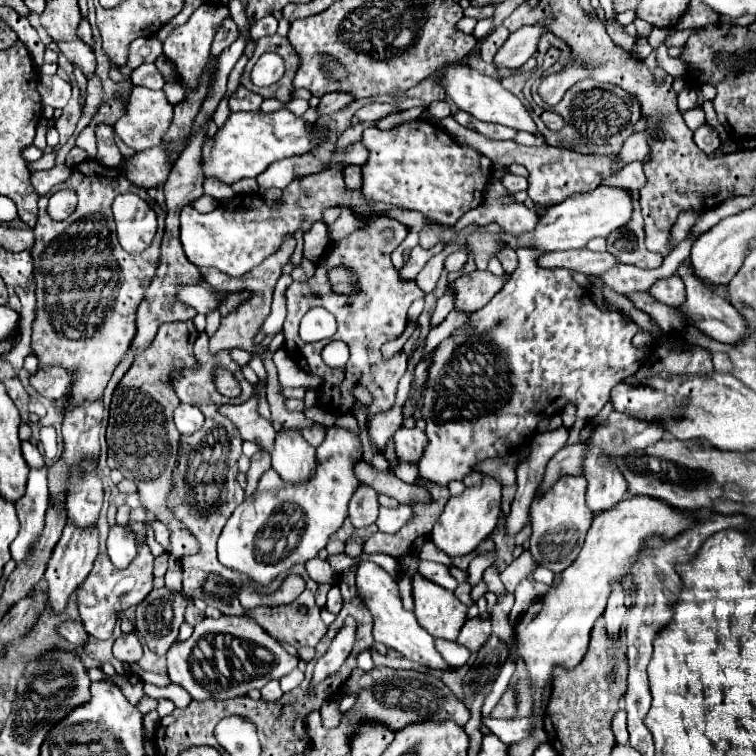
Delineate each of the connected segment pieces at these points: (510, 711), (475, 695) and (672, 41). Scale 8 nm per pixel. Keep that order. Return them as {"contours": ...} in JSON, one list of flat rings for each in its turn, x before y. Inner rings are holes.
{"contours":[[[508,685,504,695,500,697,498,705,492,709,492,717,502,717,502,719,514,719,518,713,518,701,516,701,516,689]],[[492,635,484,647,478,651,476,661,470,665,464,681,462,681,462,691,464,691,464,705,470,709,472,717,470,721,464,725,468,737,470,737,470,747,480,749,482,745,482,733,480,733,480,725,482,725,482,715,480,709,484,705,484,699,488,697,488,693,492,691,492,685,500,673,500,667,504,665,504,661,508,659,508,651,506,645]],[[701,27,694,28,694,29,678,30,667,38,666,46,667,47,680,47,686,44,686,41,688,40,688,37,691,34,696,33,700,30,702,30]]]}

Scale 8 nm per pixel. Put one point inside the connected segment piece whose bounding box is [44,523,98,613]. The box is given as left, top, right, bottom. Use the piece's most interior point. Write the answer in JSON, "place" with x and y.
{"place":[72,558]}

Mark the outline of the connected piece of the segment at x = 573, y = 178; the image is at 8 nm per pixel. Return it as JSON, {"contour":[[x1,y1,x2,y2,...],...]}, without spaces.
{"contour":[[452,115,442,119,440,125,446,129,446,133,454,135,454,139,458,139,460,143,470,143,472,147,476,147,478,151,488,155,494,165,506,165,506,163,524,165,530,173,528,175,528,197,532,201,536,201,536,207,548,207,548,205,564,201,566,197,570,197,574,193,590,191,590,189,598,187,604,179,620,173,620,169,616,169,616,163,620,161,618,155,582,155,572,149,550,147,546,143,538,145,538,147,524,147,524,145,518,145,516,141,490,141,484,135,478,135,476,131,470,131,466,127,458,125,452,119]]}

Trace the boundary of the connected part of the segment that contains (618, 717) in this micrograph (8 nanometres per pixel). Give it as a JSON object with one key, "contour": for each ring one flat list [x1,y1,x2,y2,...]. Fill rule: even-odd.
{"contour":[[618,711,612,719,612,731,618,743,628,743,628,729,626,729,626,713]]}

